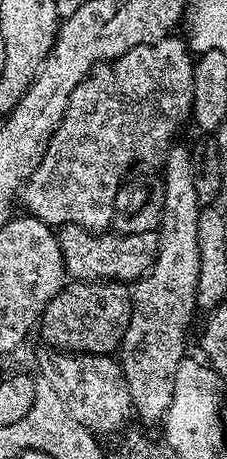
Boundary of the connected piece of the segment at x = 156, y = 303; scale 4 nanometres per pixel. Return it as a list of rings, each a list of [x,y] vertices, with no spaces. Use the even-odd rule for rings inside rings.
[[[179,142],[173,143],[163,157],[164,172],[164,205],[158,235],[160,245],[152,269],[135,281],[131,289],[132,313],[130,326],[126,326],[126,334],[122,338],[118,349],[118,359],[122,370],[126,374],[126,386],[130,386],[132,407],[137,417],[141,416],[146,423],[152,424],[163,421],[169,404],[172,403],[174,378],[181,360],[185,359],[184,335],[188,332],[188,323],[192,315],[198,312],[196,291],[198,290],[198,270],[200,269],[200,251],[198,250],[198,218],[202,205],[198,202],[196,189],[196,165],[193,153],[188,153],[188,148]]]

